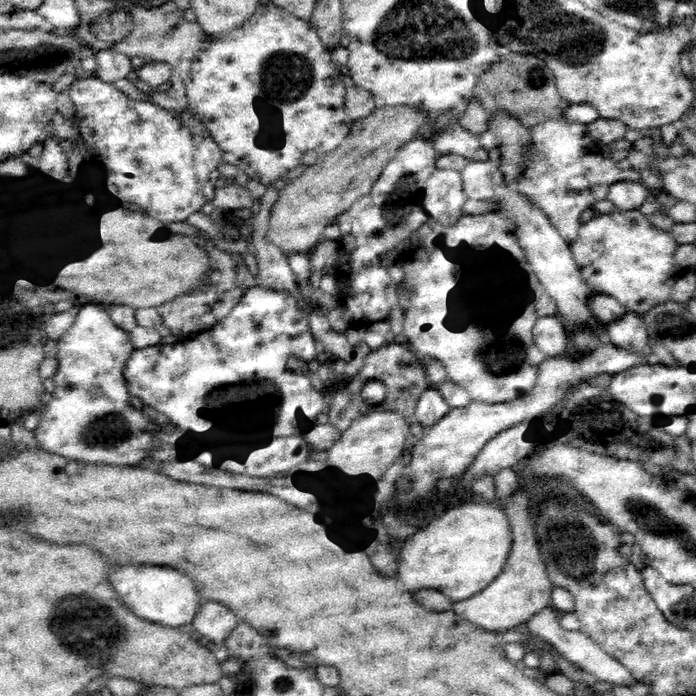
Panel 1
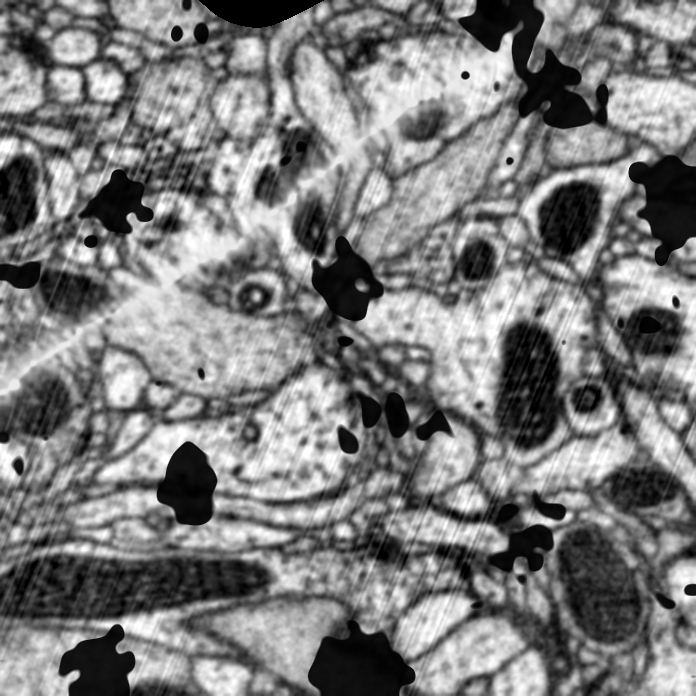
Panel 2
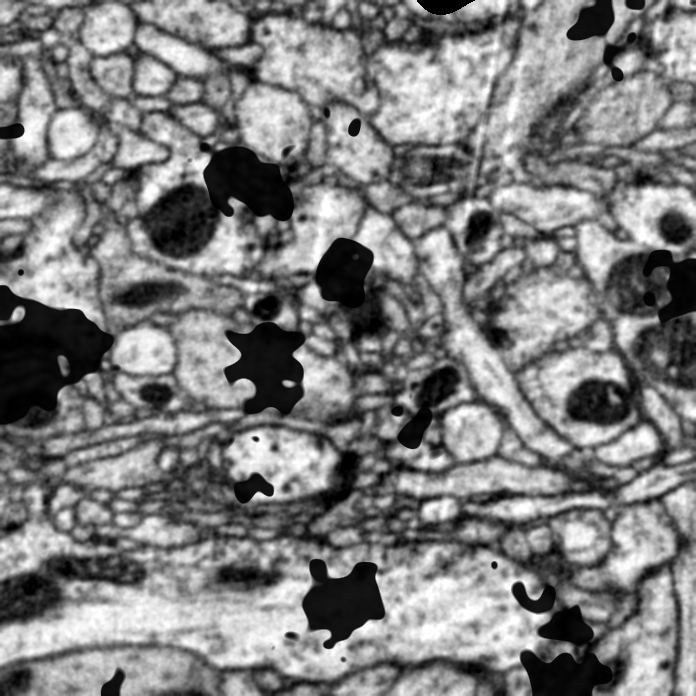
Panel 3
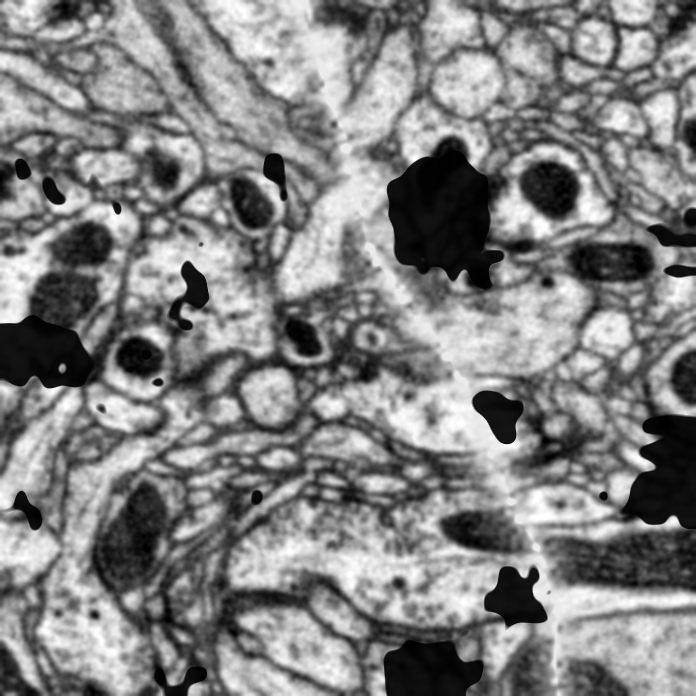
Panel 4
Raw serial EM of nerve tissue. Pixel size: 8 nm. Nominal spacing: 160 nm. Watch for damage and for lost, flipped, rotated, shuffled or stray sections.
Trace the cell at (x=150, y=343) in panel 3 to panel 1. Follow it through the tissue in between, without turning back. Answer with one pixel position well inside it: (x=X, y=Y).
(x=88, y=419)

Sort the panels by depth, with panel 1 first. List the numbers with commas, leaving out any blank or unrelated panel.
1, 2, 4, 3

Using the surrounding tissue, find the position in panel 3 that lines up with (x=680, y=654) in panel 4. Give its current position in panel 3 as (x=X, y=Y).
(x=63, y=686)

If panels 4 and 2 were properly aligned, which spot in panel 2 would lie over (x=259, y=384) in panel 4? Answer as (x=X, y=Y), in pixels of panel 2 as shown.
(x=470, y=426)

